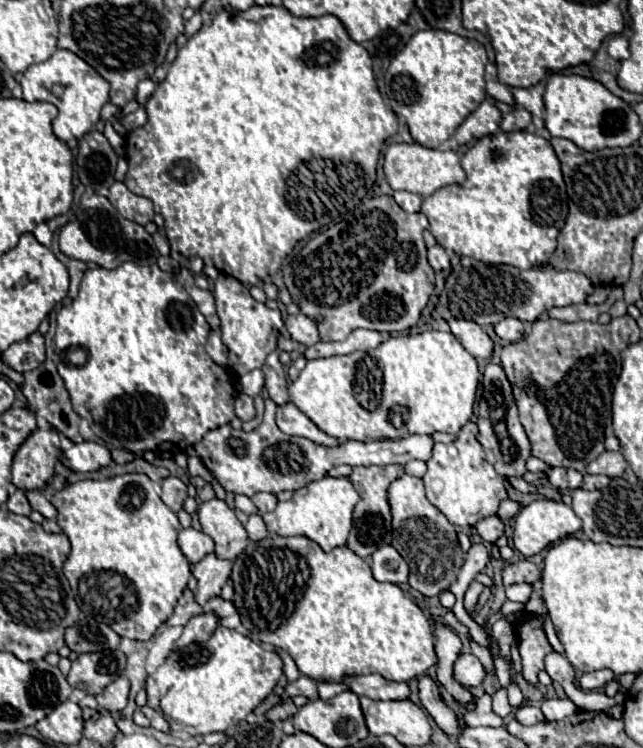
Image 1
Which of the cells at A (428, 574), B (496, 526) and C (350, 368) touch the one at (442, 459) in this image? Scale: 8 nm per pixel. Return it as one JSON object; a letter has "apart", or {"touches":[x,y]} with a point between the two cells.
{"A":{"touches":[436,506]},"B":{"touches":[483,518]},"C":{"touches":[463,426]}}

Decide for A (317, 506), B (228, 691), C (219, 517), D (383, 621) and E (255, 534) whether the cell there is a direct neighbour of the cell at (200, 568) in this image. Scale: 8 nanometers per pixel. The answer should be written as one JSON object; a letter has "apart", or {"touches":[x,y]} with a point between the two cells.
{"A":"apart","B":"apart","C":{"touches":[222,558]},"D":{"touches":[231,569]},"E":"apart"}

